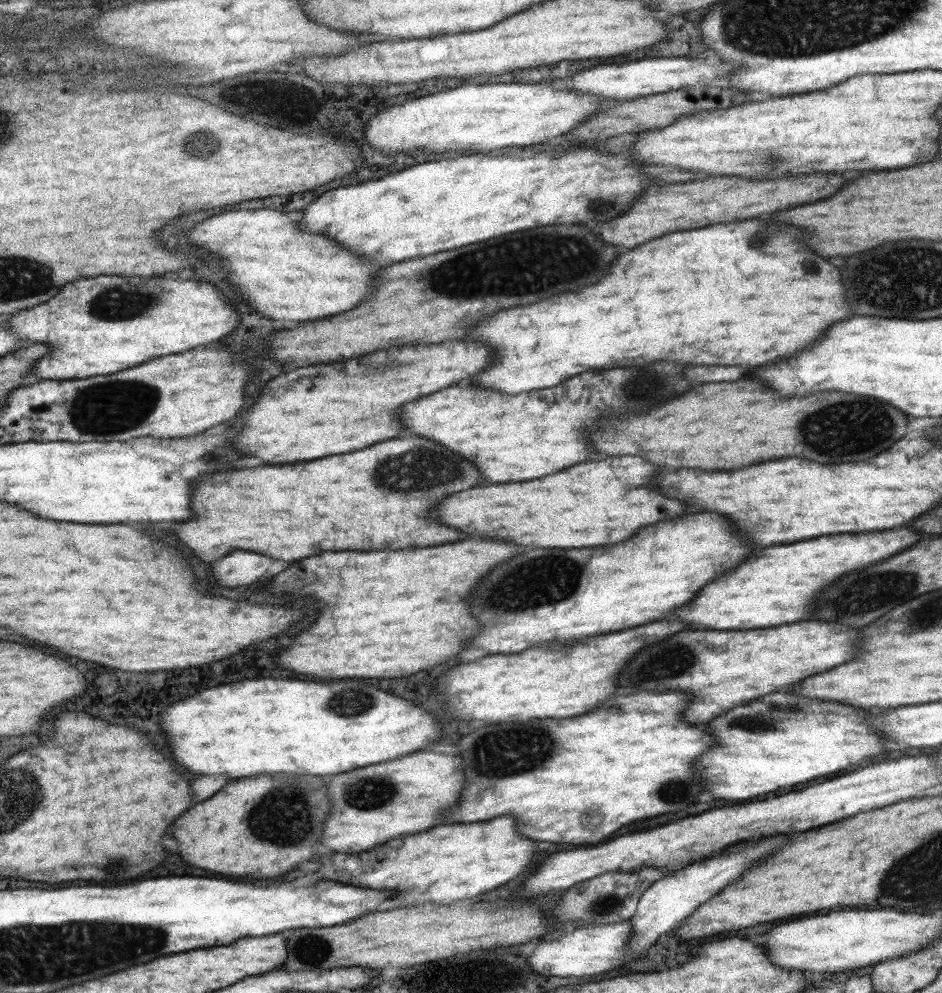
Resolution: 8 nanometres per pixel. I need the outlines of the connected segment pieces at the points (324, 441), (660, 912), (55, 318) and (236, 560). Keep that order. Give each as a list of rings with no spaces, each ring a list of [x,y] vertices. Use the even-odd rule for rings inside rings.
[[[447,340],[443,344],[375,350],[341,362],[297,368],[271,378],[261,388],[259,400],[249,408],[249,424],[241,428],[235,444],[245,456],[255,456],[269,464],[307,462],[367,448],[404,435],[395,413],[397,408],[449,384],[466,382],[463,378],[483,372],[491,358],[489,348],[477,342]],[[321,374],[323,382],[319,382]]]
[[[787,836],[765,838],[763,842],[759,842],[759,844],[755,844],[755,846],[751,846],[747,850],[741,850],[737,854],[711,857],[709,860],[691,864],[691,866],[683,868],[683,870],[671,872],[671,875],[667,875],[649,886],[641,895],[633,916],[628,919],[629,923],[631,923],[631,938],[629,938],[629,944],[627,944],[629,948],[625,952],[627,957],[637,955],[637,953],[644,954],[644,951],[655,942],[658,936],[680,926],[683,920],[687,919],[696,910],[697,906],[703,904],[705,900],[713,898],[717,892],[721,892],[723,886],[735,882],[747,868],[761,862],[769,852],[779,848],[781,842],[785,842],[785,840],[787,840]]]
[[[97,276],[81,282],[67,284],[59,292],[61,296],[53,298],[47,304],[29,308],[27,312],[8,316],[11,329],[23,341],[51,345],[51,352],[43,356],[31,372],[32,381],[75,380],[92,376],[115,374],[137,367],[145,360],[179,354],[195,346],[223,338],[229,330],[239,324],[239,314],[229,308],[225,294],[219,292],[209,282],[195,280],[161,280],[161,278],[123,278],[123,276]]]
[[[237,550],[237,552],[221,558],[221,562],[215,562],[209,578],[215,584],[227,586],[227,588],[251,584],[251,582],[255,582],[257,578],[261,578],[267,572],[271,562],[273,560],[267,558],[267,556]]]

